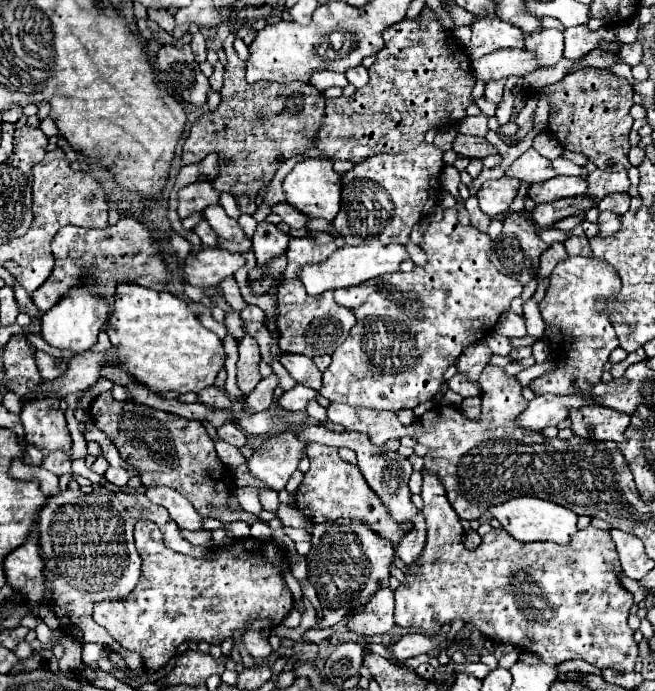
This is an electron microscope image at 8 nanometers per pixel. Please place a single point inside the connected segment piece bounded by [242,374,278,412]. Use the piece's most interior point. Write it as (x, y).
(262, 396)

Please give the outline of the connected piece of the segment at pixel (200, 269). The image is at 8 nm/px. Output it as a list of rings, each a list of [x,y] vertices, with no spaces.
[[[202,248],[196,256],[186,258],[184,278],[192,286],[220,286],[228,276],[234,276],[246,264],[242,254],[232,254],[218,248]]]

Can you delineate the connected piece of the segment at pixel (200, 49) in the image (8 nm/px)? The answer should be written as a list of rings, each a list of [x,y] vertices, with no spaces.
[[[196,32],[196,34],[192,36],[190,46],[192,46],[192,52],[194,52],[194,56],[196,56],[196,62],[198,62],[198,64],[206,62],[206,42],[204,42],[204,36],[202,36],[200,32]]]

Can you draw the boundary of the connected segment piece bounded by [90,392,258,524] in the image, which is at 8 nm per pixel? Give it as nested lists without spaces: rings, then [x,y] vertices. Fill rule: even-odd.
[[[112,392],[100,394],[92,408],[90,416],[94,418],[96,426],[116,444],[120,450],[122,460],[128,464],[136,466],[140,470],[140,480],[144,486],[170,486],[184,494],[198,514],[202,516],[212,516],[222,522],[232,522],[232,520],[244,520],[248,524],[258,522],[258,518],[250,512],[230,512],[226,506],[228,490],[234,488],[234,482],[228,480],[230,476],[226,474],[224,464],[216,456],[214,442],[208,436],[206,428],[198,420],[188,420],[170,412],[154,410],[150,406],[126,400],[118,402],[112,398]],[[162,472],[164,476],[158,476]],[[208,502],[212,504],[212,510],[208,508]]]

